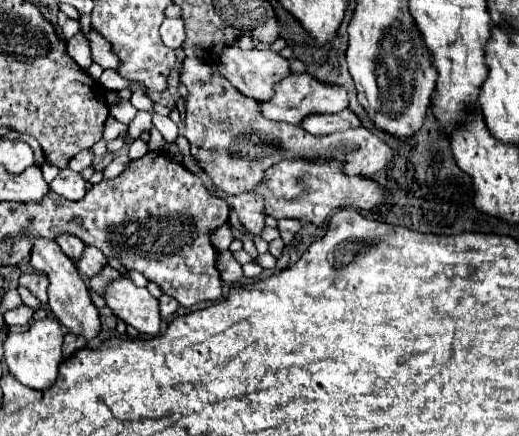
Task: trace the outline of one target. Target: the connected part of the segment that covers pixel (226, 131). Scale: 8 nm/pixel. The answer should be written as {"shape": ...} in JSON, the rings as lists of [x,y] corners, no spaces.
{"shape":[[[183,58],[179,82],[187,88],[187,96],[183,98],[183,136],[191,146],[191,156],[201,164],[213,184],[227,194],[251,192],[263,176],[265,168],[281,160],[337,160],[343,164],[345,174],[369,178],[381,168],[385,168],[393,158],[393,150],[363,126],[337,134],[313,136],[301,126],[263,118],[259,102],[243,96],[223,76],[213,72],[211,62],[201,62],[201,58]]]}

